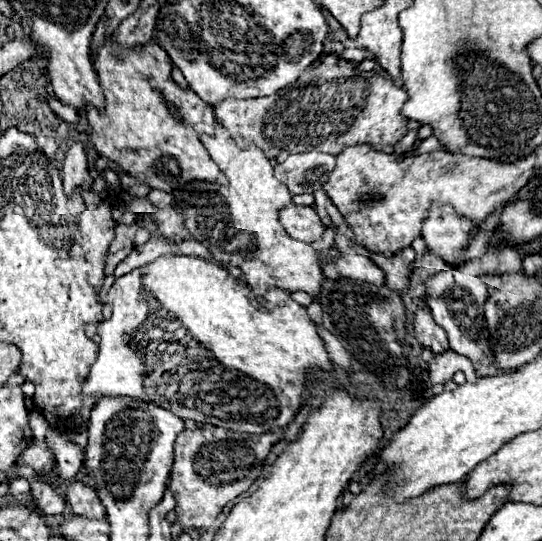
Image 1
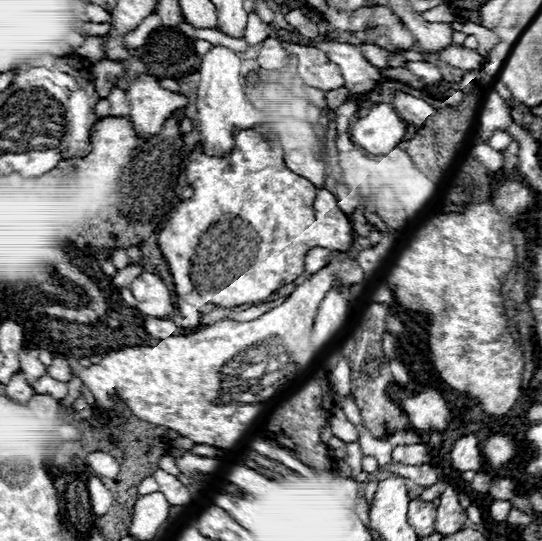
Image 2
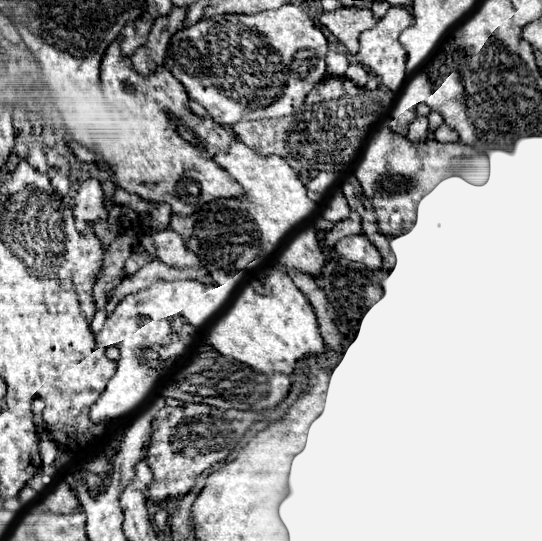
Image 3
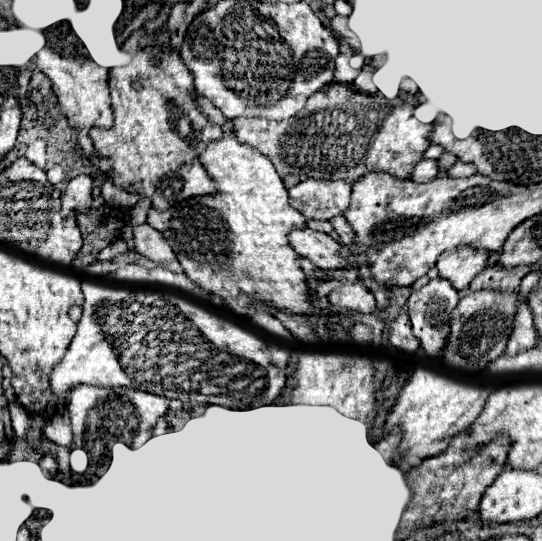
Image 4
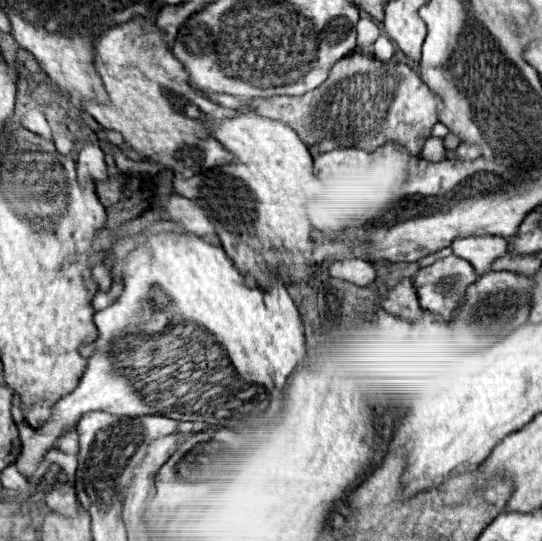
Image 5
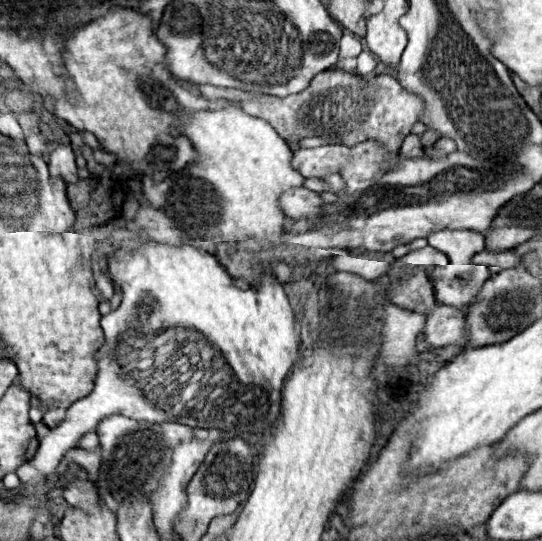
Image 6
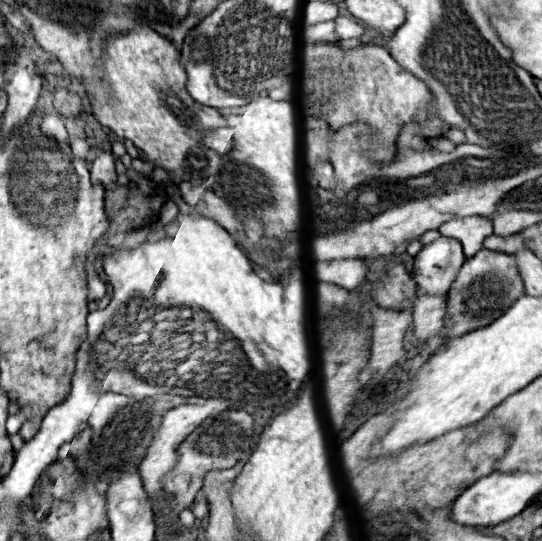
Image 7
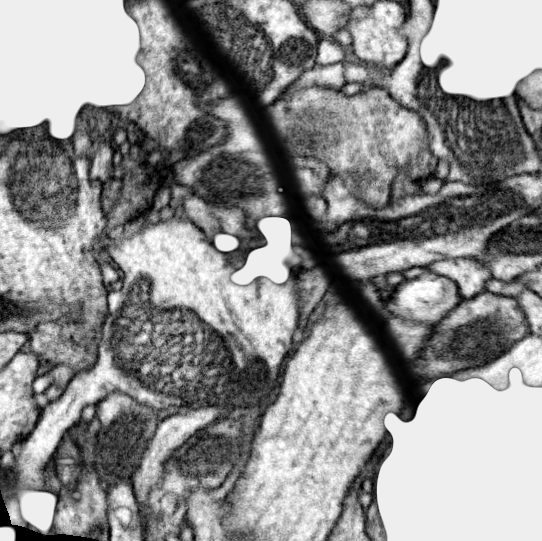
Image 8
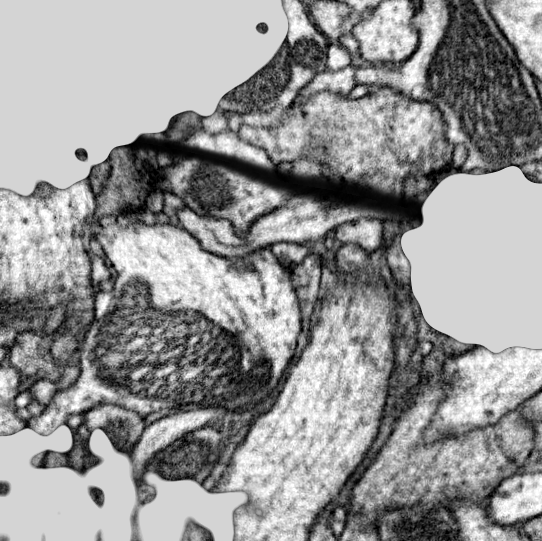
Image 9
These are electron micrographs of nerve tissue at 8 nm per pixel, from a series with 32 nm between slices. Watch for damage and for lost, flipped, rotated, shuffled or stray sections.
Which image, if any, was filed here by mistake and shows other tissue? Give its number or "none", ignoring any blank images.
2

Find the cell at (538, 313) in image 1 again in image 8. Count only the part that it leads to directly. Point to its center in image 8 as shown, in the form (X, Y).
(486, 326)

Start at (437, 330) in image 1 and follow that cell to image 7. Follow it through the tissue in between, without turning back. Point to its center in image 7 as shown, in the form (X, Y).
(394, 289)

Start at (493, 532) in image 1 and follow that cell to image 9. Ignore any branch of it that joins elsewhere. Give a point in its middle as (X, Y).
(524, 495)

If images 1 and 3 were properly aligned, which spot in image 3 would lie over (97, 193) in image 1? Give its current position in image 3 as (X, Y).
(114, 230)

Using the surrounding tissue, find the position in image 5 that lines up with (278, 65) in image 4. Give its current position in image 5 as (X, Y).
(296, 43)

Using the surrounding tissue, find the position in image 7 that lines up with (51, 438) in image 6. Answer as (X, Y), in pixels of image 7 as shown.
(27, 454)

